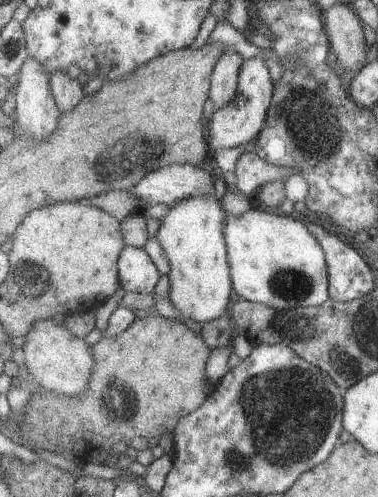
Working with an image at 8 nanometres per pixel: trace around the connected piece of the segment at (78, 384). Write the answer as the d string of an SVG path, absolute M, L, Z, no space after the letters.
M57 318L40 320L26 336L24 344L26 366L43 389L66 396L87 395L97 363L93 345L87 339L76 336L66 324L60 325L56 321Z

